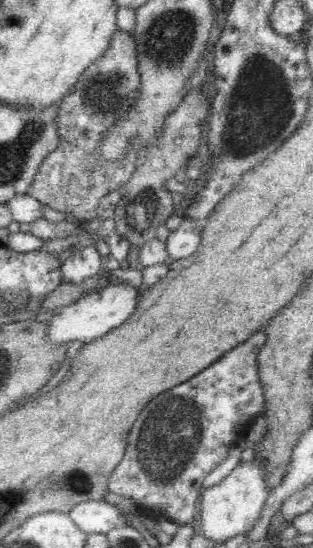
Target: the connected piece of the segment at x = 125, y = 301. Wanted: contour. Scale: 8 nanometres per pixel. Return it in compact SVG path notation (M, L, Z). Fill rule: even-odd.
M112 284L105 287L91 289L82 295L78 301L64 305L55 313L46 324L46 340L52 344L70 345L73 341L80 341L84 344L91 342L93 339L102 337L112 329L118 327L122 321L128 319L128 315L134 311L138 303L140 289L129 284Z

